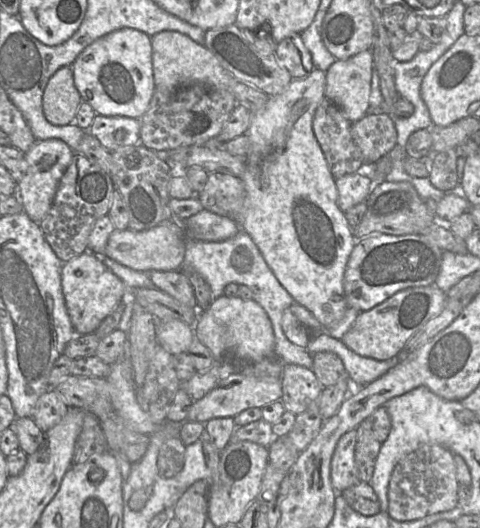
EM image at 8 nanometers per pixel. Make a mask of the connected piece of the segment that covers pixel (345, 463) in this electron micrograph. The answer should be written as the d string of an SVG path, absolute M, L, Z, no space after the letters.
M356 430L343 434L333 453L330 465L330 479L336 492L356 485L360 482L355 465Z

